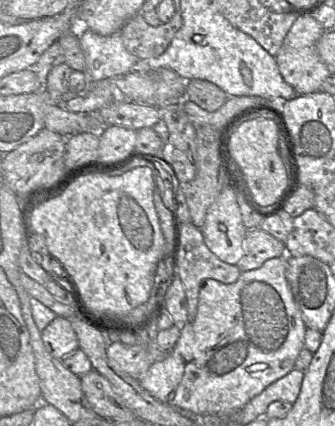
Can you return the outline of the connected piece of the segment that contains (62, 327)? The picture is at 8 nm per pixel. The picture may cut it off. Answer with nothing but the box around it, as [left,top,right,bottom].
[40,316,79,360]

